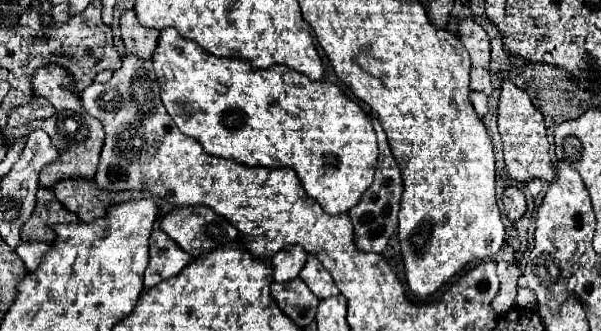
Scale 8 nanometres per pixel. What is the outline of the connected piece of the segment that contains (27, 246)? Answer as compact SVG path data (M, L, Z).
M22 241L18 247L16 247L16 253L18 257L24 261L26 269L28 271L34 271L42 259L42 255L50 249L48 243L40 243L40 241Z

